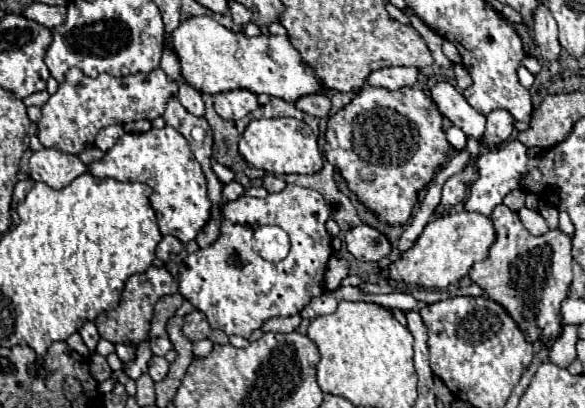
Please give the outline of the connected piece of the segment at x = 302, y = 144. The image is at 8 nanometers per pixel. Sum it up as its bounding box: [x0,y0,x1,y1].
[239,117,323,175]

